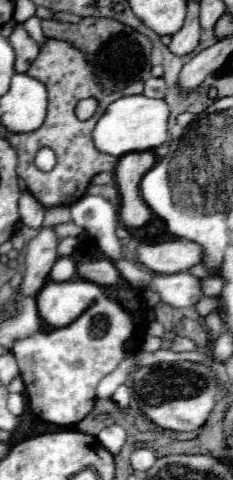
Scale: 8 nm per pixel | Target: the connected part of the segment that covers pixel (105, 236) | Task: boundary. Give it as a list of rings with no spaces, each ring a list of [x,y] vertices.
[[[102,194],[94,196],[82,196],[72,206],[72,220],[80,228],[84,228],[96,242],[98,248],[110,258],[118,260],[122,258],[122,246],[116,238],[116,226],[118,226],[118,202],[104,198]]]

